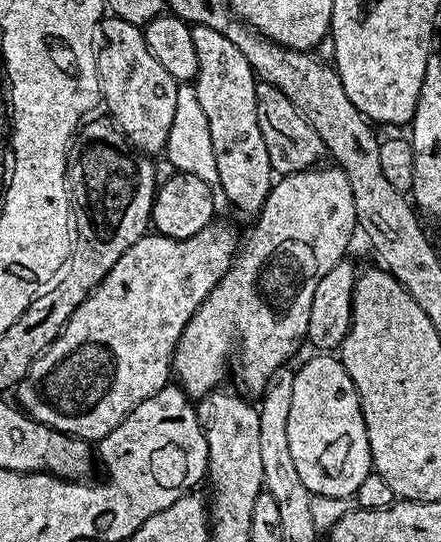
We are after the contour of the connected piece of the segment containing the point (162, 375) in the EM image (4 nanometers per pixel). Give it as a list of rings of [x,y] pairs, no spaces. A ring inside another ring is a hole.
[[[213,221],[208,227],[201,229],[201,233],[193,233],[193,237],[184,239],[170,239],[158,233],[148,233],[142,235],[129,249],[125,249],[125,253],[121,253],[121,261],[117,261],[117,265],[113,265],[110,273],[96,285],[93,294],[73,313],[73,317],[69,317],[65,329],[53,341],[53,345],[49,345],[47,352],[41,357],[37,357],[37,361],[33,361],[29,373],[20,381],[17,388],[18,406],[41,425],[52,427],[55,431],[72,435],[78,439],[98,441],[106,437],[113,429],[117,429],[117,425],[121,425],[121,421],[134,407],[141,405],[149,397],[153,397],[162,387],[168,386],[173,375],[175,346],[185,325],[191,320],[195,310],[205,301],[205,297],[209,297],[211,290],[219,284],[221,277],[225,277],[225,273],[231,267],[237,254],[237,243],[235,247],[235,235],[231,232],[230,225],[219,222]]]

